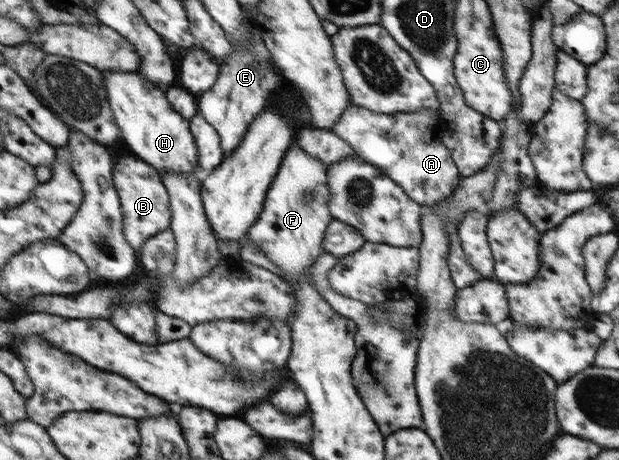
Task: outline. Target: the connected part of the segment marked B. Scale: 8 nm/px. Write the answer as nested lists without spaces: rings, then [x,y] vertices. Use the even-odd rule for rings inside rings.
[[[132,153],[119,159],[116,157],[116,163],[113,165],[113,181],[121,199],[125,239],[129,245],[134,246],[137,253],[140,253],[150,237],[163,230],[169,230],[173,223],[173,207],[170,205],[169,191],[158,171]]]

